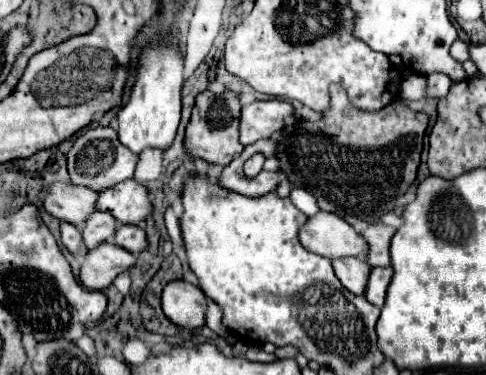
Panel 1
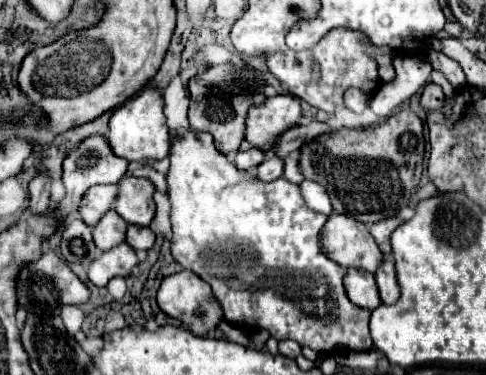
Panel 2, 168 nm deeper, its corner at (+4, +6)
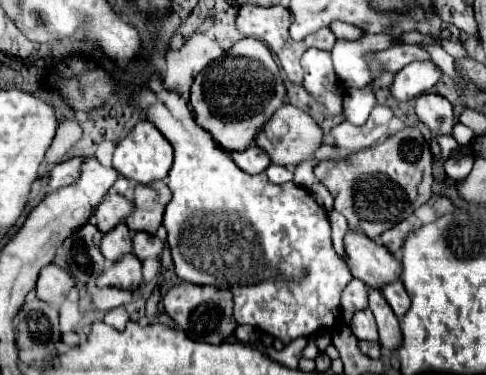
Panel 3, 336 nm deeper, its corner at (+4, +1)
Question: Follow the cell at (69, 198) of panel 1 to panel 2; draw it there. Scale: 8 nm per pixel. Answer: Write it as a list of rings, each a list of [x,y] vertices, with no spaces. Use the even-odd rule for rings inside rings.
[[[94,185],[90,187],[78,207],[78,213],[82,217],[82,221],[88,227],[94,227],[98,223],[98,219],[112,209],[114,205],[114,197],[116,197],[116,185]]]

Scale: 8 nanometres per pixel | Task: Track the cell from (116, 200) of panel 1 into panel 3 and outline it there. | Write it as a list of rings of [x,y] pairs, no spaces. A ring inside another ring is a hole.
[[[164,180],[152,182],[150,186],[136,186],[136,198],[134,198],[134,212],[126,218],[126,226],[132,232],[148,232],[156,234],[158,226],[162,224],[162,214],[166,204],[170,202],[172,192],[166,186]]]

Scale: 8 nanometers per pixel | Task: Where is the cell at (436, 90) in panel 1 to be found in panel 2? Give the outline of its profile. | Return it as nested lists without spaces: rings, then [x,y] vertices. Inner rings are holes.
[[[426,83],[420,103],[422,103],[424,109],[440,109],[442,103],[444,103],[444,93],[442,93],[440,85],[436,85],[436,83]]]

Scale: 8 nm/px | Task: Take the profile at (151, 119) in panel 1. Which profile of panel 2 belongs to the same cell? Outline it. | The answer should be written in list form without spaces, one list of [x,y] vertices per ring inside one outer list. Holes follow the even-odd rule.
[[[146,87],[136,97],[122,103],[122,107],[114,109],[110,115],[110,133],[108,141],[112,151],[128,161],[144,161],[144,159],[162,159],[168,155],[170,133],[164,117],[164,99],[158,87]]]

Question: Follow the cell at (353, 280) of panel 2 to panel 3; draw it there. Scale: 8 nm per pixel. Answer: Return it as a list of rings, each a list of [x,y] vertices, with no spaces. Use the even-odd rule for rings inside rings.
[[[370,288],[370,310],[376,316],[378,334],[380,334],[380,346],[394,352],[400,348],[402,342],[402,330],[398,318],[392,314],[392,308],[380,294],[380,290]]]

